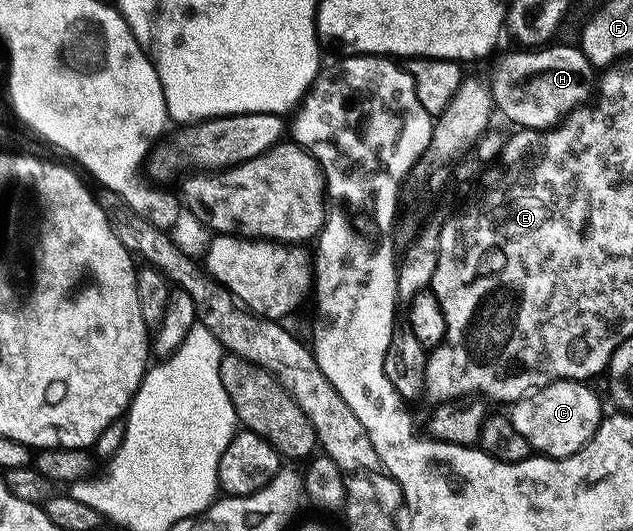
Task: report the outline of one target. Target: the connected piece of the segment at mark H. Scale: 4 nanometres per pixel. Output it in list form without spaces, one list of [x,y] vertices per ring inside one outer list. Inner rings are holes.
[[[546,45],[537,49],[517,49],[500,54],[492,65],[488,86],[491,99],[494,100],[495,110],[501,113],[520,129],[546,130],[547,127],[557,126],[567,115],[571,113],[570,103],[577,99],[579,104],[587,102],[589,93],[591,96],[596,73],[591,63],[583,54],[579,46]],[[538,79],[540,79],[540,95],[526,95],[538,91]]]

